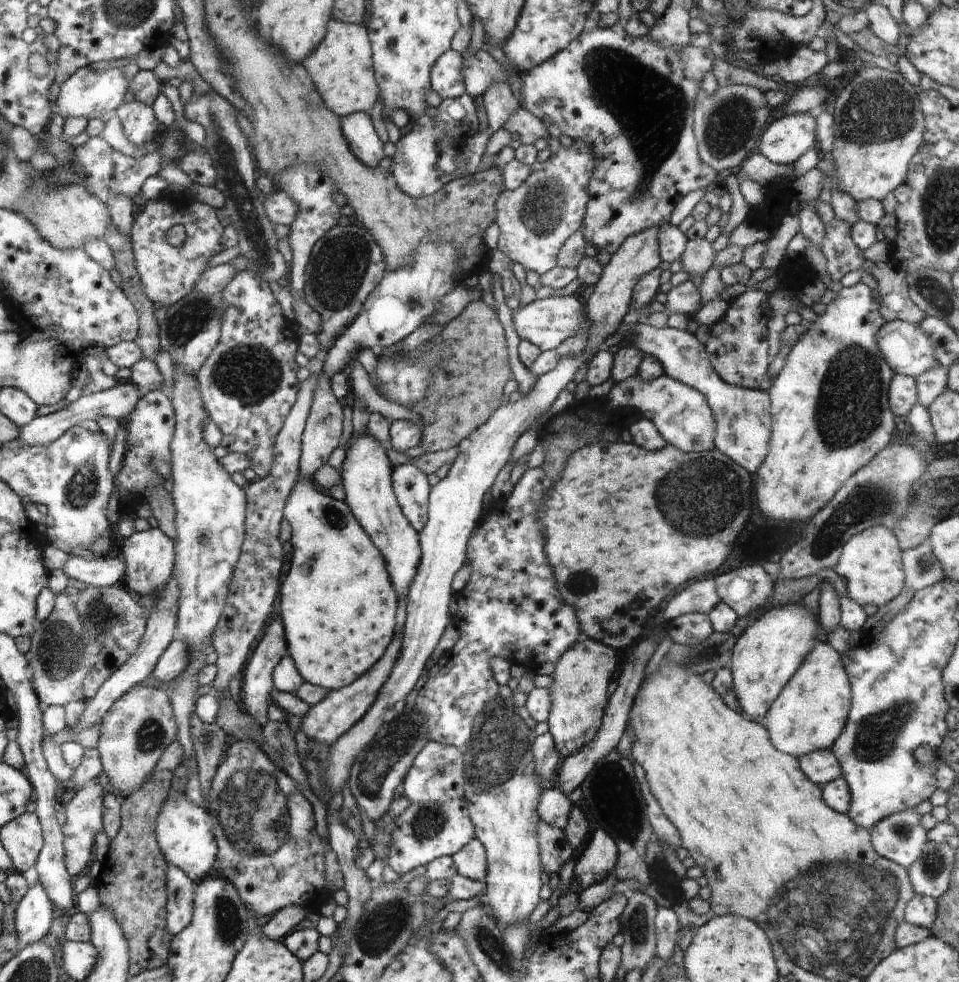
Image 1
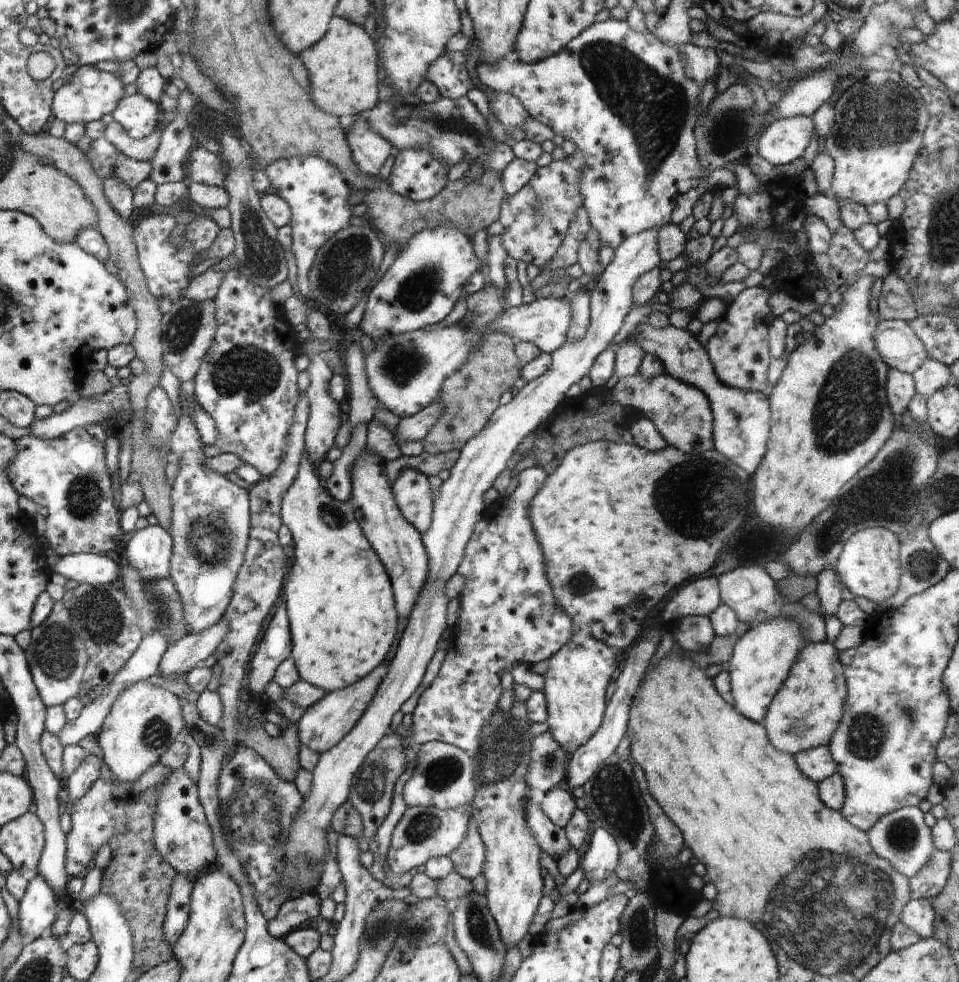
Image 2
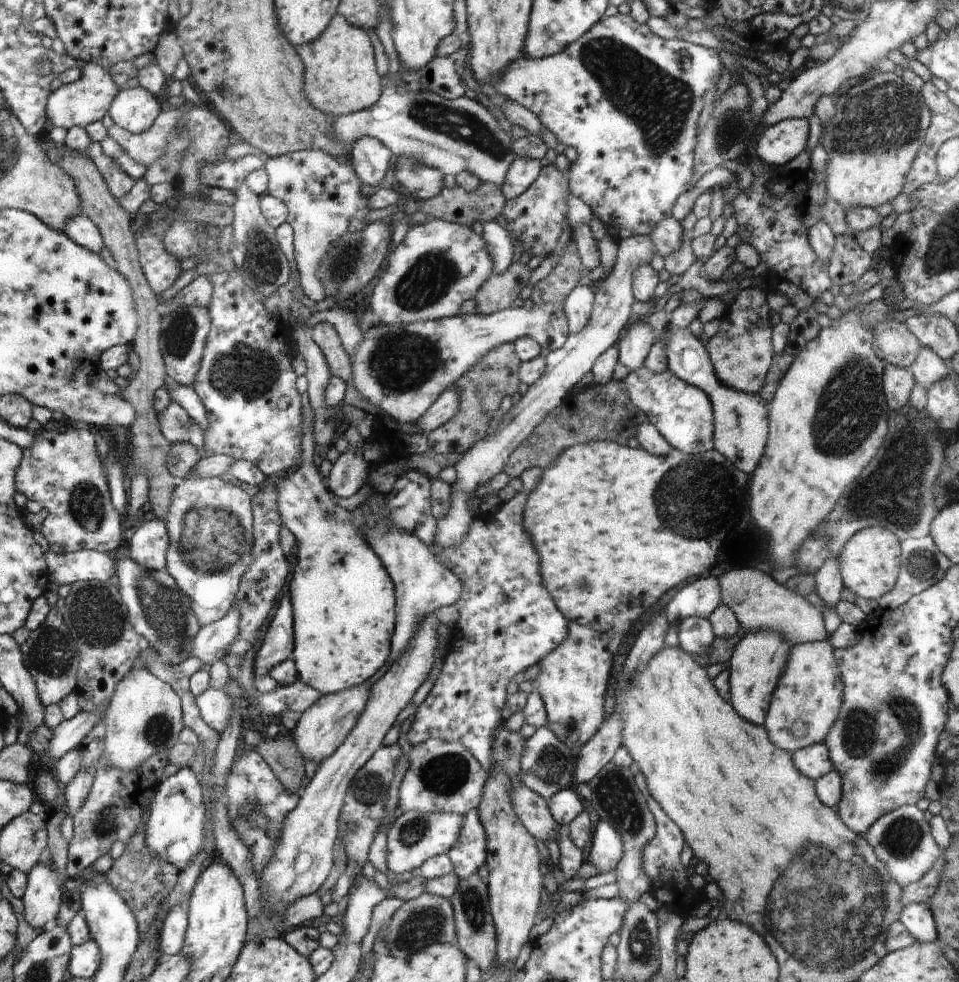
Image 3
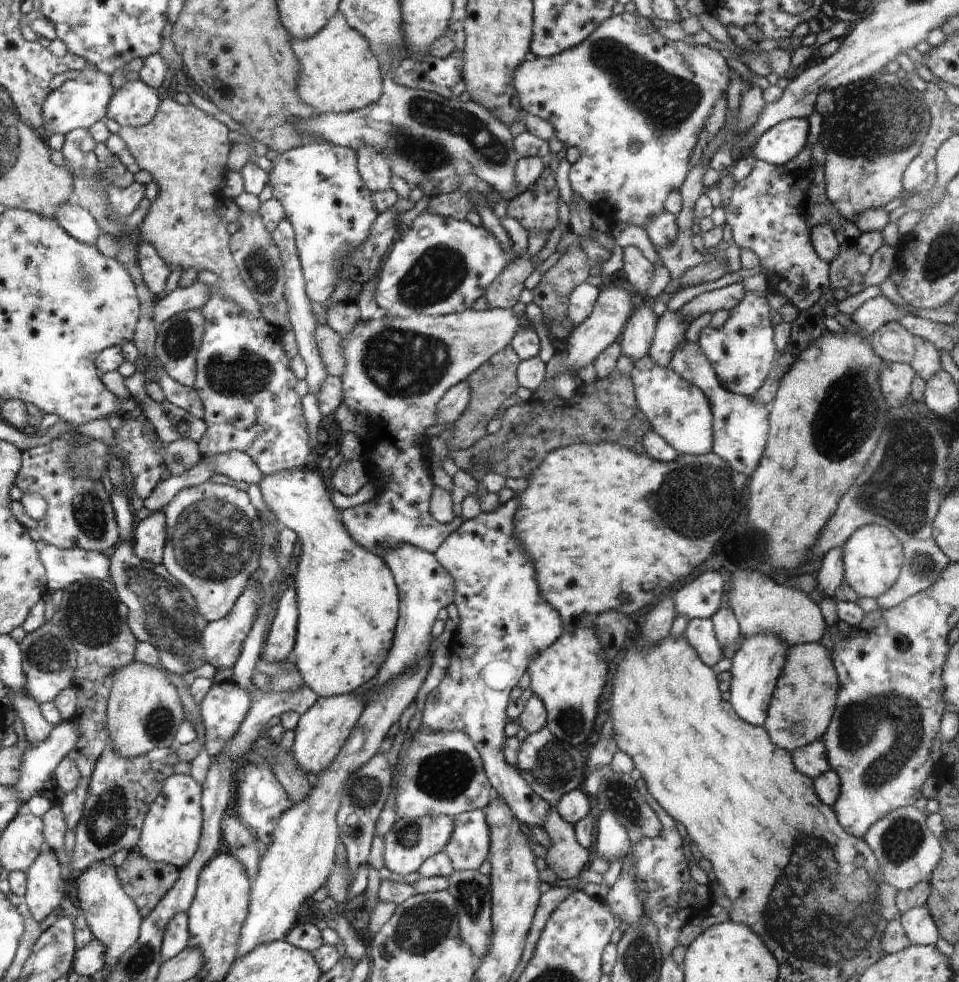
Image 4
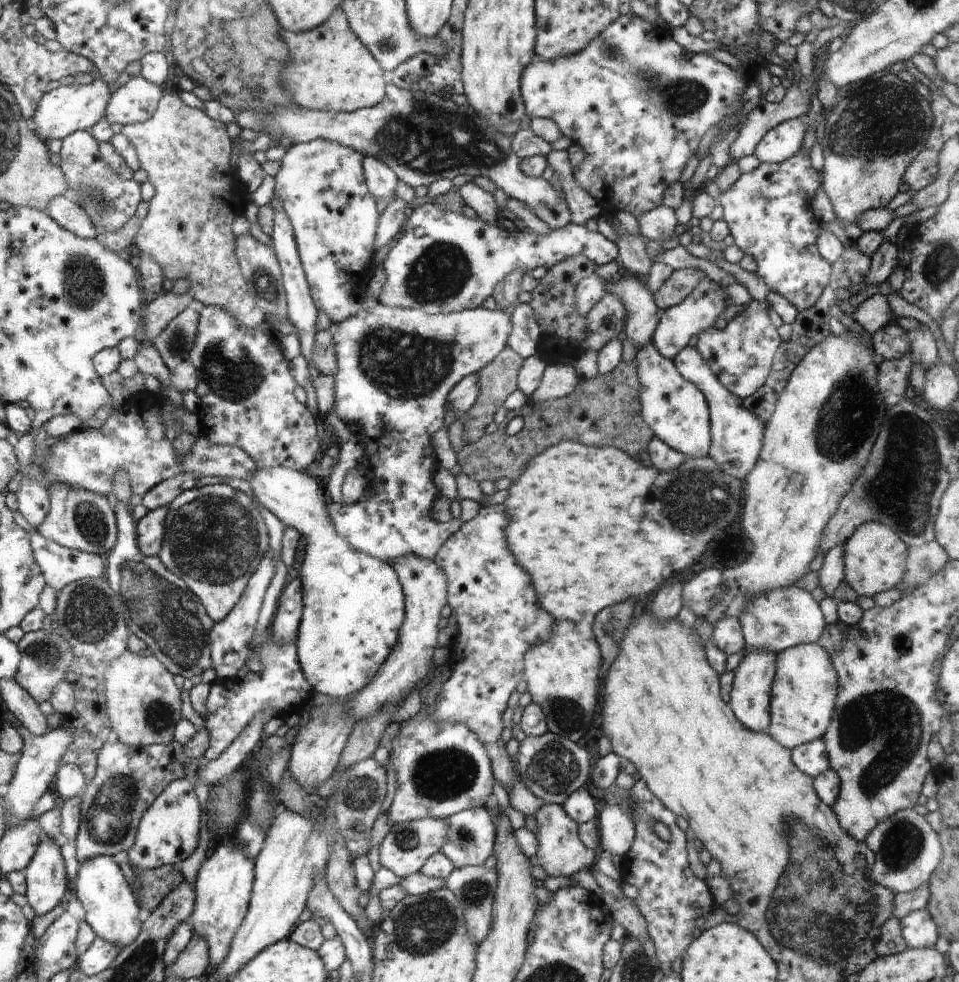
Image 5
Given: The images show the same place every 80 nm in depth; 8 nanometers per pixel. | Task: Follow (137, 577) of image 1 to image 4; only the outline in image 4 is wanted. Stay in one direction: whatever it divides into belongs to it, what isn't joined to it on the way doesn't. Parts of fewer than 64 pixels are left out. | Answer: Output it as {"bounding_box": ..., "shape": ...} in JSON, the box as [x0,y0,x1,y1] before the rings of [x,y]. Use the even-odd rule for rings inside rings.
{"bounding_box":[132,511,168,565],"shape":[[[163,511],[137,520],[132,534],[134,554],[142,560],[160,565],[168,542],[168,524],[165,522]]]}

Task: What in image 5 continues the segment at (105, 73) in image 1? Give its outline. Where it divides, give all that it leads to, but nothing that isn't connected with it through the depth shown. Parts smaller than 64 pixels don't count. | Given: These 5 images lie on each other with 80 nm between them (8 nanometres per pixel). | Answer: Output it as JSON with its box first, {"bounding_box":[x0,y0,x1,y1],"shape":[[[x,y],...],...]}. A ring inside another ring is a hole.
{"bounding_box":[32,78,112,140],"shape":[[[96,78],[90,84],[60,85],[41,98],[37,112],[32,118],[34,130],[38,131],[38,134],[42,134],[47,140],[53,138],[62,140],[69,134],[76,133],[77,130],[92,129],[101,118],[105,117],[110,100],[112,100],[112,93],[108,89],[107,82],[101,78]]]}

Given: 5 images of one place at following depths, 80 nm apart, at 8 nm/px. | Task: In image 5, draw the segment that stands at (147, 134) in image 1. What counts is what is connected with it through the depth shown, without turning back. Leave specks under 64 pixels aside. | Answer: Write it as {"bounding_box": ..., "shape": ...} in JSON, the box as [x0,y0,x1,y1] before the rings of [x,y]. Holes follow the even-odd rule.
{"bounding_box":[105,75,162,125],"shape":[[[142,75],[130,77],[112,94],[105,117],[110,124],[133,125],[148,121],[162,98],[158,85],[150,84]]]}

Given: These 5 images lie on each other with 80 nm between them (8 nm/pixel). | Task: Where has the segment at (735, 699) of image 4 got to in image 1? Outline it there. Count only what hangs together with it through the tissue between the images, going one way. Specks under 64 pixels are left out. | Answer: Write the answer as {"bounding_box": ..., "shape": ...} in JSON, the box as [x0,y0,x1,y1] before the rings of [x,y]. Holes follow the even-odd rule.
{"bounding_box":[729,604,818,716],"shape":[[[802,604],[770,607],[738,637],[729,664],[733,687],[742,712],[765,716],[781,690],[818,642],[818,617]]]}

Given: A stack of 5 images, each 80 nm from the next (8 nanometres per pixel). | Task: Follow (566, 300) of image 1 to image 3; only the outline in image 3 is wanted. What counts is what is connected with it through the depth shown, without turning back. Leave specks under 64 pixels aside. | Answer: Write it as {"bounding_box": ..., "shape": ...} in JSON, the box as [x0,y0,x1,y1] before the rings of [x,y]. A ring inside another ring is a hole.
{"bounding_box":[352,303,569,424],"shape":[[[546,303],[531,308],[522,306],[506,307],[490,315],[461,315],[444,317],[431,321],[399,325],[378,325],[370,327],[363,335],[362,342],[352,357],[353,386],[372,406],[382,409],[384,414],[398,422],[415,424],[421,416],[437,401],[448,387],[452,386],[470,367],[475,365],[489,350],[502,343],[513,343],[517,338],[530,337],[546,350],[559,349],[569,335],[567,316],[563,305]]]}

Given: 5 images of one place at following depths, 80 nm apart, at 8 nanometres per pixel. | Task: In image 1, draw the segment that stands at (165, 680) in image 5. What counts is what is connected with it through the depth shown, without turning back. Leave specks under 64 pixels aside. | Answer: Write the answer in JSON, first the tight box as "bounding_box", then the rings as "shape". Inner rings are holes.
{"bounding_box":[97,686,178,800],"shape":[[[164,686],[134,687],[123,694],[103,716],[99,728],[97,749],[103,770],[109,783],[123,794],[120,800],[141,788],[146,776],[156,770],[165,750],[178,734],[172,700],[166,696]]]}

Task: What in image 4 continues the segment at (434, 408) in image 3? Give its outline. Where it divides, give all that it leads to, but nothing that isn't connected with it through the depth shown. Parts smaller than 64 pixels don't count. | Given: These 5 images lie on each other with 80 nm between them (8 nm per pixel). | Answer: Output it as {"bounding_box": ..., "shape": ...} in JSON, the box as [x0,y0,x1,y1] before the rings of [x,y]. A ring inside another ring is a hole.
{"bounding_box":[435,380,471,424],"shape":[[[465,380],[449,388],[438,401],[435,410],[436,424],[452,424],[458,421],[467,407],[470,395],[471,390]]]}

